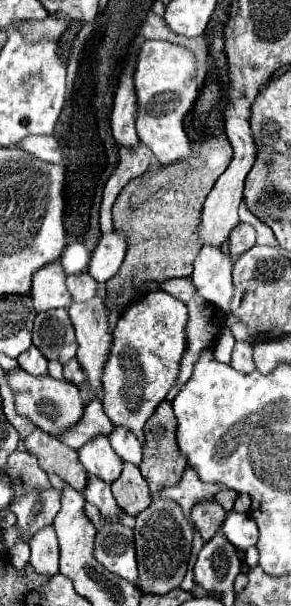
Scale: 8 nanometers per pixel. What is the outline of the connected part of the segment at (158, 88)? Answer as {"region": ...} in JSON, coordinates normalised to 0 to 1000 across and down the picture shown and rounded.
{"region":[[[512,66],[485,76],[464,109],[464,155],[471,155],[471,224],[540,257],[553,274],[608,267],[656,254],[653,233],[629,215],[629,195],[677,162],[670,92],[629,76]]]}

